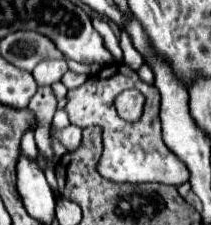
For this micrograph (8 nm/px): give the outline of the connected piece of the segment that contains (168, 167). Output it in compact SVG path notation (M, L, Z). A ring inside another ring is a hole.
M110 64L100 72L92 74L84 86L76 90L68 90L68 104L66 104L70 122L76 126L100 126L104 132L104 152L98 162L98 172L112 180L112 182L160 182L160 184L174 184L180 186L188 182L188 168L184 162L172 154L162 142L162 128L160 128L160 94L156 86L150 86L138 78L138 74L128 68L126 64ZM128 88L136 88L146 96L144 114L138 122L126 122L116 114L114 98Z

